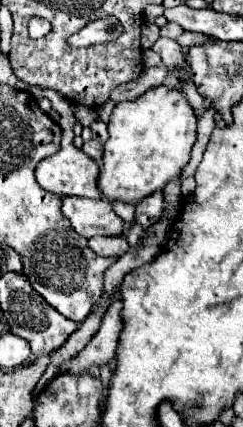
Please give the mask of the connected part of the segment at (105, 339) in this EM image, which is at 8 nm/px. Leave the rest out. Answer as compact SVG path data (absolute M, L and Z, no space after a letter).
M113 301L113 305L107 309L101 329L97 335L91 339L91 343L73 359L65 361L61 365L61 373L71 371L71 373L81 373L89 371L93 365L109 365L115 357L117 349L117 335L121 331L121 301Z

